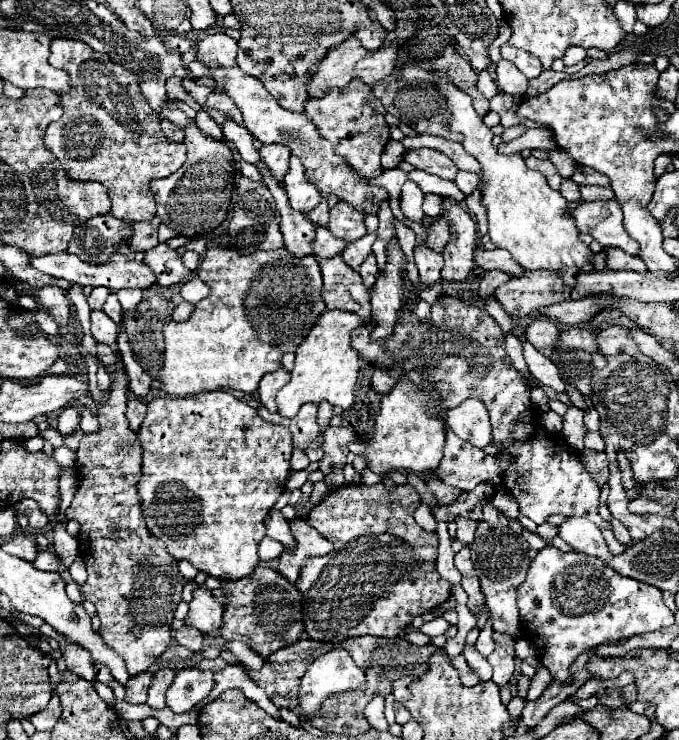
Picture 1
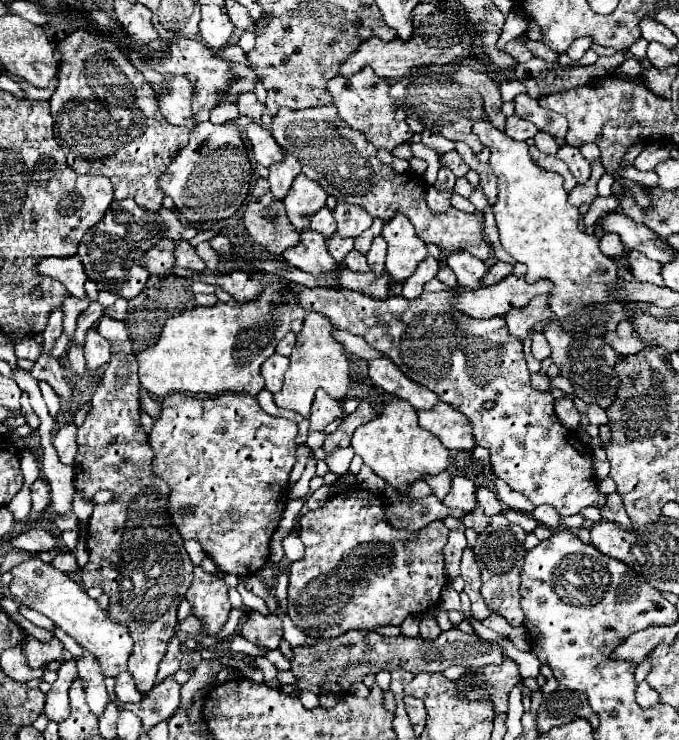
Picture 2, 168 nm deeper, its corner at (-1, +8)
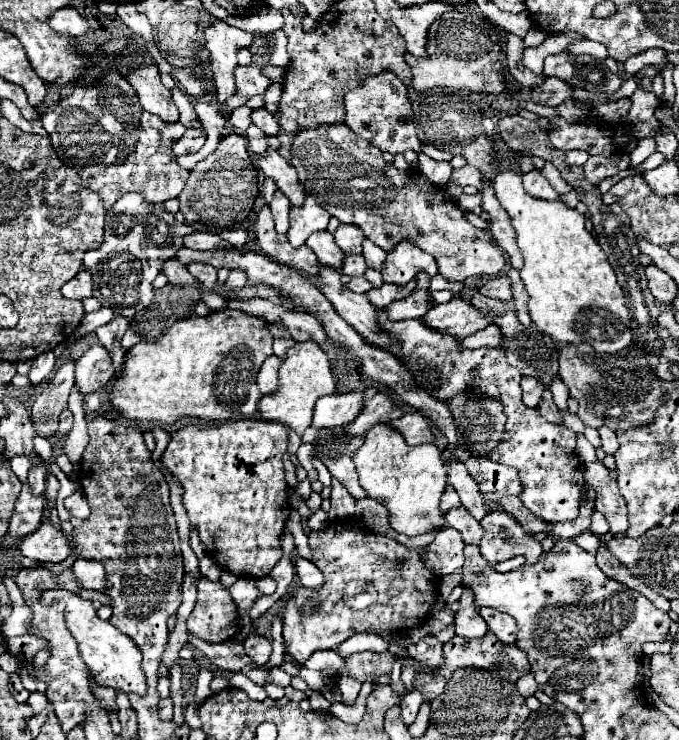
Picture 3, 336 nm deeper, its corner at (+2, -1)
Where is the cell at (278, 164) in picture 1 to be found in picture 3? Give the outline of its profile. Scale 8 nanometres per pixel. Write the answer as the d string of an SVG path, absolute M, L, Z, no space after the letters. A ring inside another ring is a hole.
M276 191L272 203L270 203L270 211L274 215L274 223L276 223L276 231L278 233L286 233L288 227L290 227L290 219L288 219L288 213L290 213L290 201L284 193Z

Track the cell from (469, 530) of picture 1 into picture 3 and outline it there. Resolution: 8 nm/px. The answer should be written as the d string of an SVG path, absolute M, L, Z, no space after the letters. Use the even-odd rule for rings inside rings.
M490 511L480 523L484 527L480 553L488 563L524 555L526 565L534 565L544 553L540 541L536 541L532 533L524 531L518 521L514 521L514 517L504 511Z

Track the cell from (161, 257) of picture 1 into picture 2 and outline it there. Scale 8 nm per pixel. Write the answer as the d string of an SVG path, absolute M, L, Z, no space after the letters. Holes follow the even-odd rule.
M177 240L173 256L175 256L175 264L173 264L175 268L179 266L179 268L185 268L185 270L195 270L195 272L201 272L205 268L203 260L195 254L193 246L187 240Z

